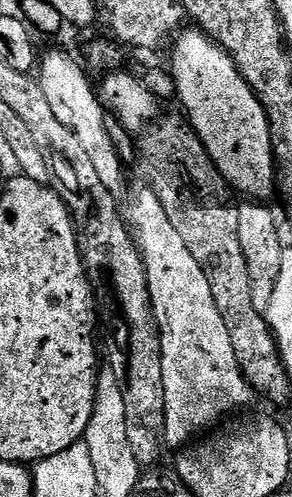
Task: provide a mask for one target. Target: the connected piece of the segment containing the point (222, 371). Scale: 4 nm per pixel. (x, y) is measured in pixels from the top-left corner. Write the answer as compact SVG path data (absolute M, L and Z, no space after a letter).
M52 51L45 59L43 56L39 60L38 78L42 85L42 93L46 93L46 101L50 101L58 121L62 121L62 125L66 125L66 129L70 129L70 133L78 137L78 142L82 145L82 149L86 149L98 177L102 177L102 185L110 189L114 201L120 206L122 221L128 227L128 232L132 235L134 245L146 267L150 301L162 341L162 385L166 385L164 442L169 448L172 446L180 449L191 444L197 437L203 436L209 429L215 428L221 421L232 417L227 415L242 410L251 399L254 399L254 392L238 365L238 357L234 357L230 329L226 329L226 321L222 321L222 313L218 313L218 305L214 305L214 293L210 293L210 281L206 281L202 265L194 261L194 256L190 253L190 249L186 249L178 229L170 225L170 217L166 217L166 209L162 209L162 201L158 201L151 186L132 187L127 173L124 172L124 163L116 152L116 143L108 136L108 123L104 120L106 110L100 102L97 88L94 85L92 88L92 83L88 80L89 72L81 67L66 52Z

